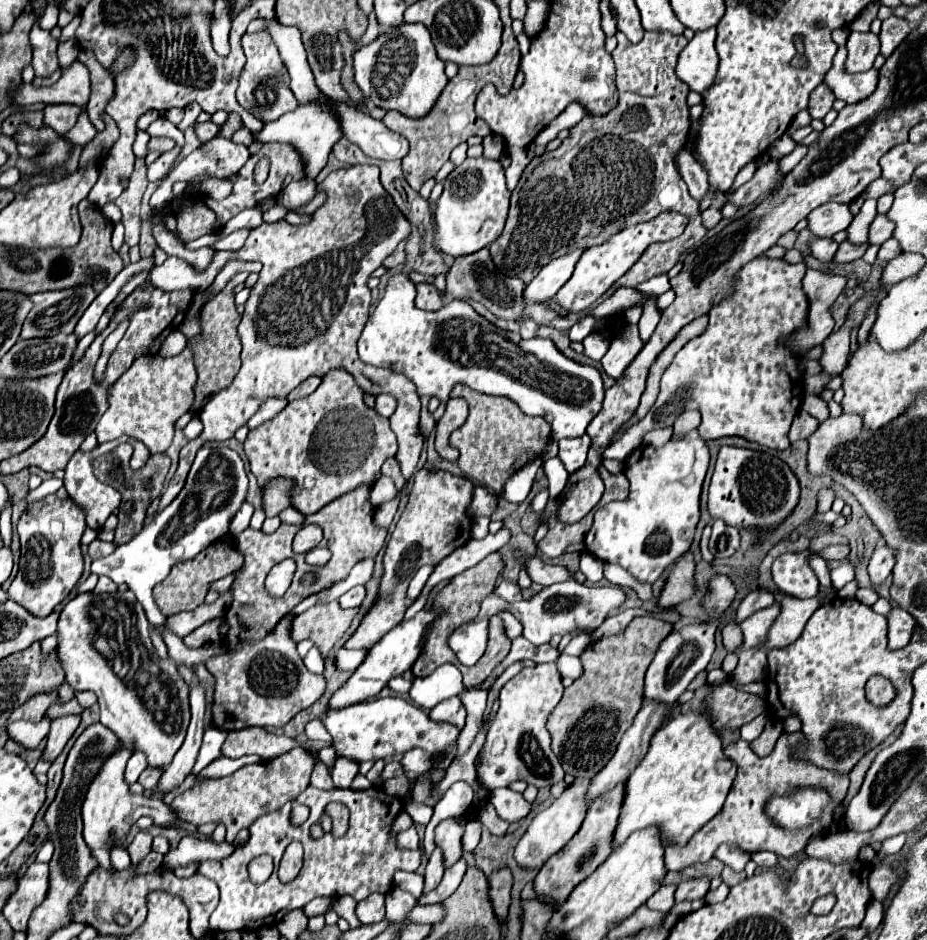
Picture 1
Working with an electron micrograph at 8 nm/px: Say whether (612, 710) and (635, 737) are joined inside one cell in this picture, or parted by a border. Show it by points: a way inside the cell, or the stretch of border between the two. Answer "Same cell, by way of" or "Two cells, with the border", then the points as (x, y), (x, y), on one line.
Two cells, with the border (590, 778), (599, 773), (609, 762), (609, 759), (613, 757), (623, 735), (633, 724), (637, 713), (645, 704), (645, 701)

